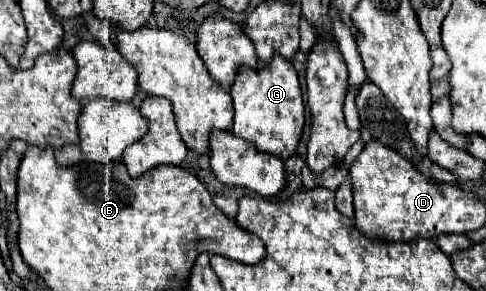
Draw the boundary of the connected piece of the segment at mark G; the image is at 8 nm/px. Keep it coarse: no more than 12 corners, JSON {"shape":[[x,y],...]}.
{"shape":[[241,67],[229,91],[231,131],[281,159],[305,125],[299,77]]}

